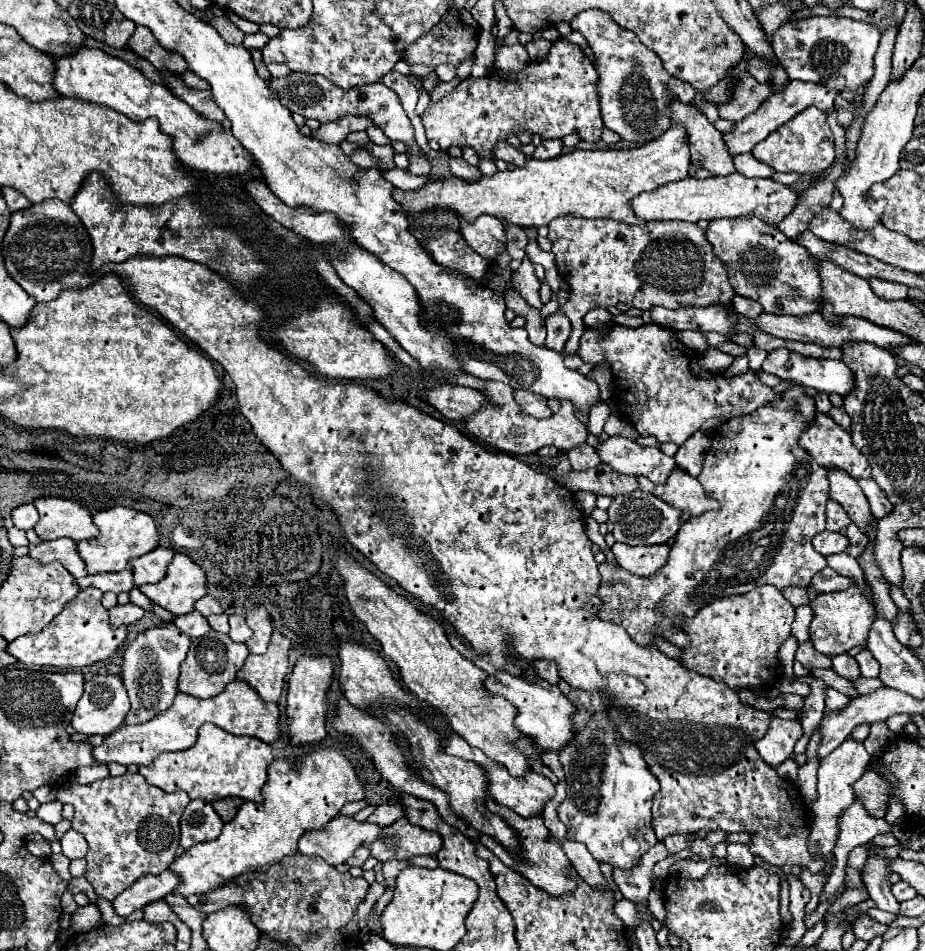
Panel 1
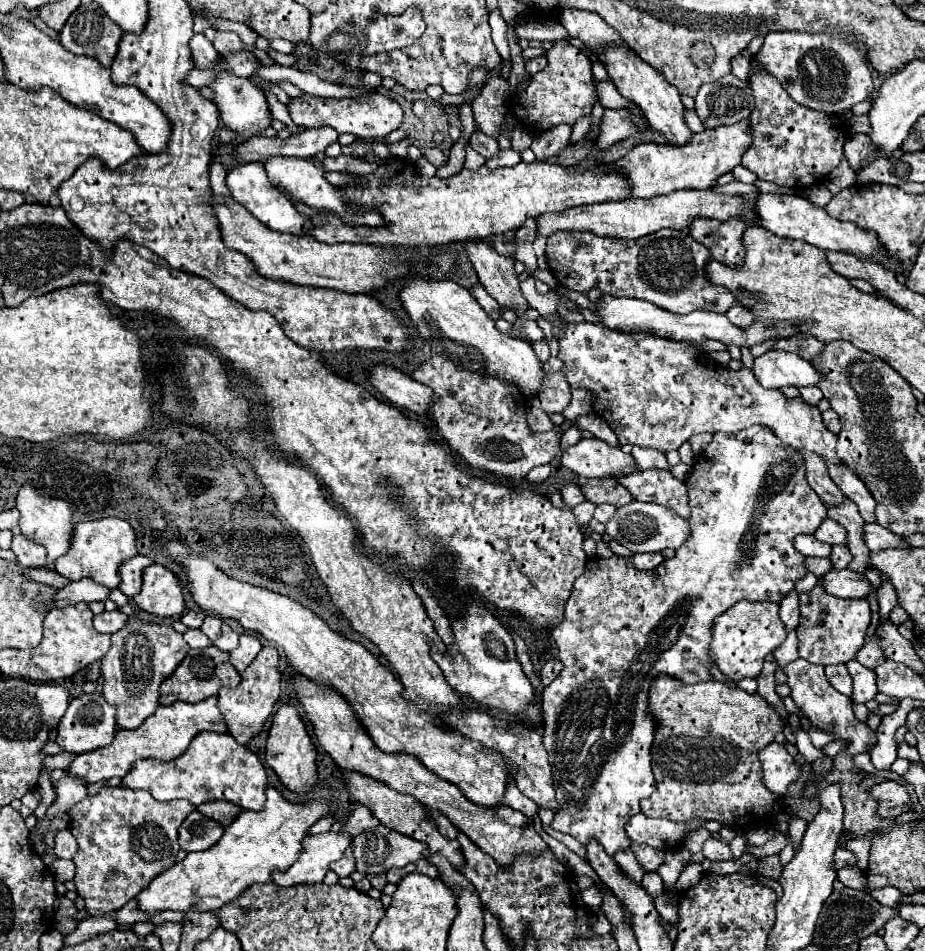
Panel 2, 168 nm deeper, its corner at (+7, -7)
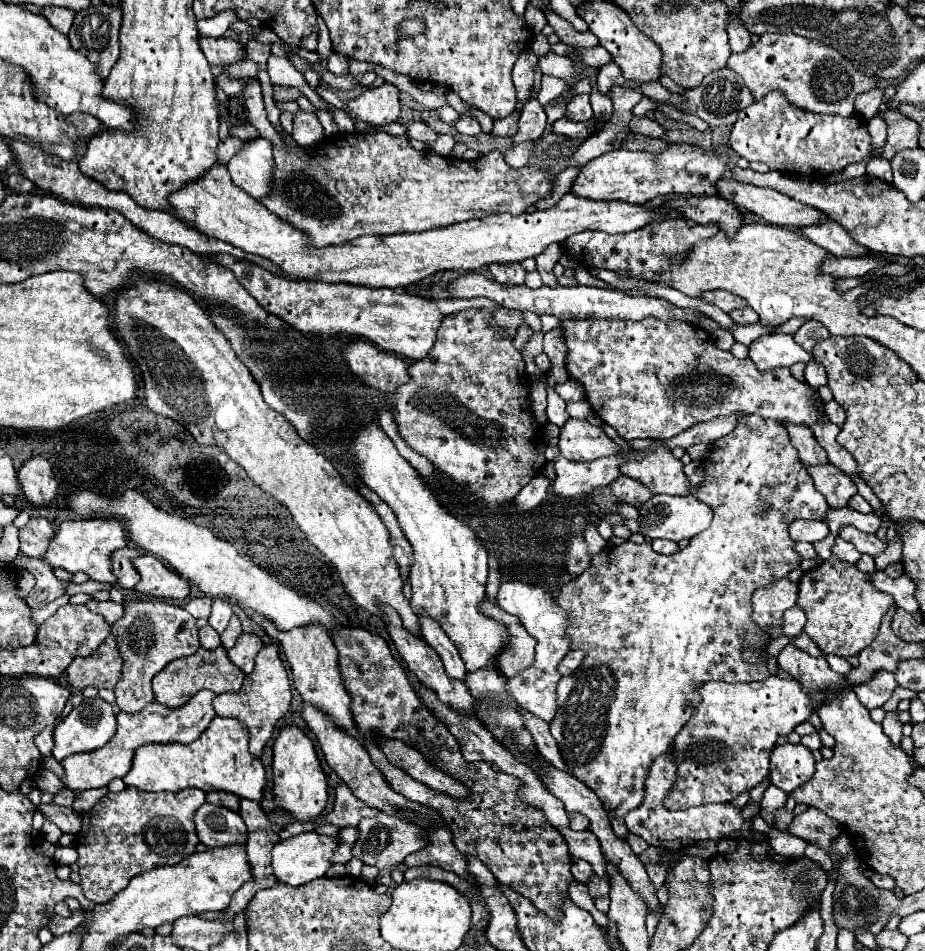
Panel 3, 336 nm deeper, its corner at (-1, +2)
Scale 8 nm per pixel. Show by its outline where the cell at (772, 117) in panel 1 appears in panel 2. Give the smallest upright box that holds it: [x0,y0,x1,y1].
[613,119,753,199]

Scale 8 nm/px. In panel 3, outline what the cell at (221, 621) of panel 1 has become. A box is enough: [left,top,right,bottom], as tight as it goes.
[209,600,233,634]

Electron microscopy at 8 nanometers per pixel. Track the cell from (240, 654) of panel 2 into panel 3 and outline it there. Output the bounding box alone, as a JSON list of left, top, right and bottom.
[227,632,263,674]

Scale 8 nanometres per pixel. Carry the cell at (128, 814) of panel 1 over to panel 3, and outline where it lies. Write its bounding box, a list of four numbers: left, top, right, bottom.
[77,788,205,904]

